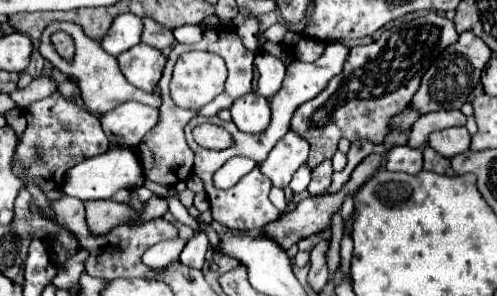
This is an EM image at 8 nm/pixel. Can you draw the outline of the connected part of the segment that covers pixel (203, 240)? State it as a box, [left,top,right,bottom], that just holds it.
[179,225,210,270]

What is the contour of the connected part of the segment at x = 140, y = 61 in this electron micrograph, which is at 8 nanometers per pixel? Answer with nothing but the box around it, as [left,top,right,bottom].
[118,44,166,92]

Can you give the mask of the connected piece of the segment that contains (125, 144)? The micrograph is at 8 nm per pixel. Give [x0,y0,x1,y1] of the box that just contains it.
[100,102,158,148]

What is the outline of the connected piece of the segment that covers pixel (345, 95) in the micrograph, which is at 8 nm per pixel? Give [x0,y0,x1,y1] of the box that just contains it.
[292,12,456,168]

